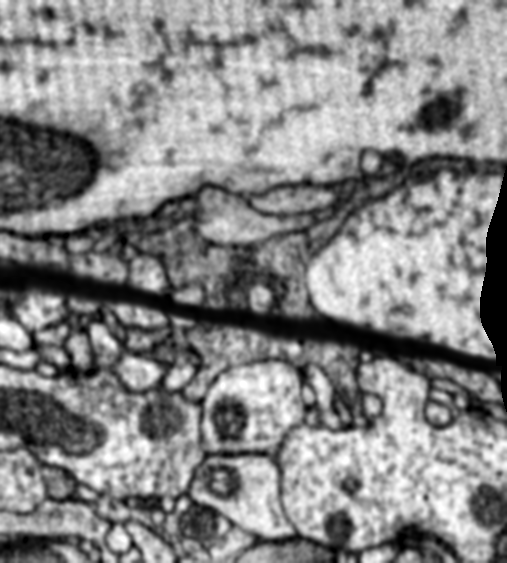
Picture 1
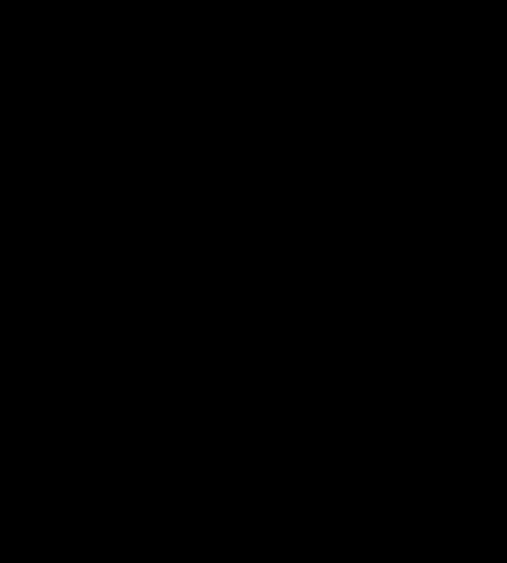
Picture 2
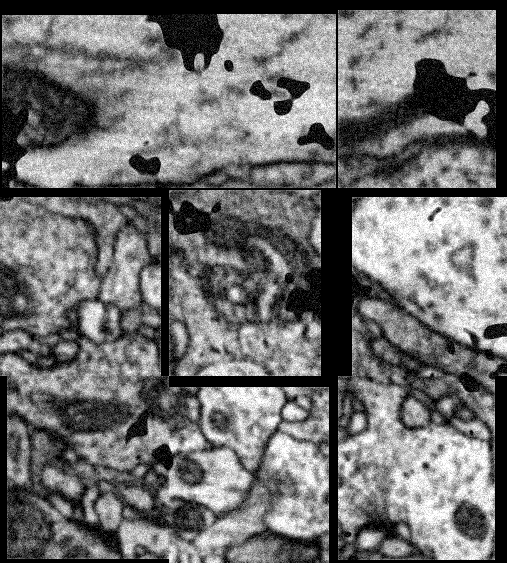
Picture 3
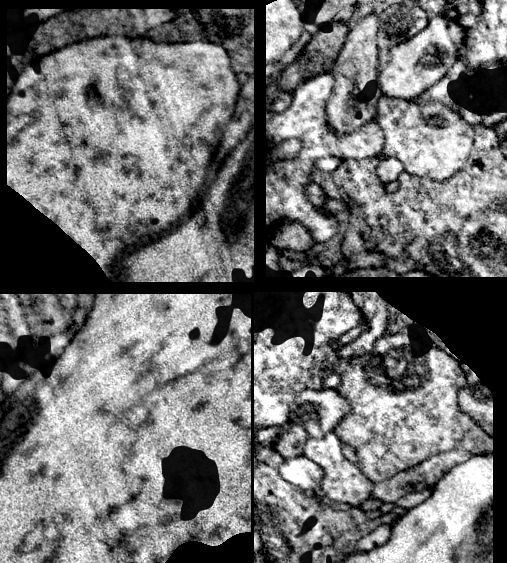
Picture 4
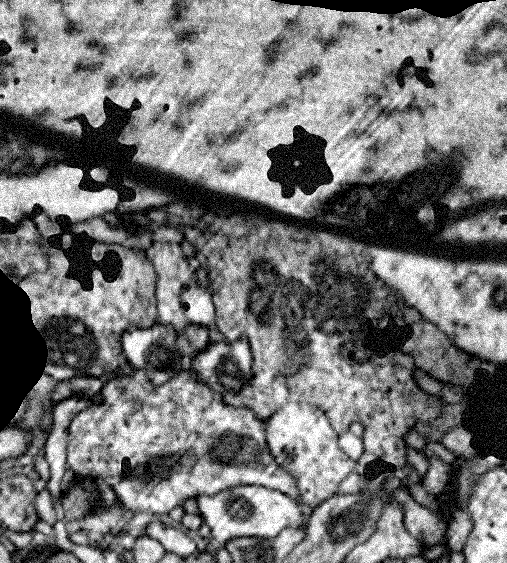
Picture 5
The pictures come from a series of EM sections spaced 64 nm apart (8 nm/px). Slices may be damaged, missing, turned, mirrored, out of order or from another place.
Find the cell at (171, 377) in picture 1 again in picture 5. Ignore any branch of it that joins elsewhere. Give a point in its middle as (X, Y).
(228, 368)

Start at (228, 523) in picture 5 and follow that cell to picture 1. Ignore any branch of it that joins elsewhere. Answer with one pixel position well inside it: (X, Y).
(246, 488)

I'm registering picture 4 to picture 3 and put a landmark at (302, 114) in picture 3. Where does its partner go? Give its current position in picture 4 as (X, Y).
(62, 416)

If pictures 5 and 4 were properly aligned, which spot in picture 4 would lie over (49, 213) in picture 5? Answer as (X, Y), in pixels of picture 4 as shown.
(484, 456)

